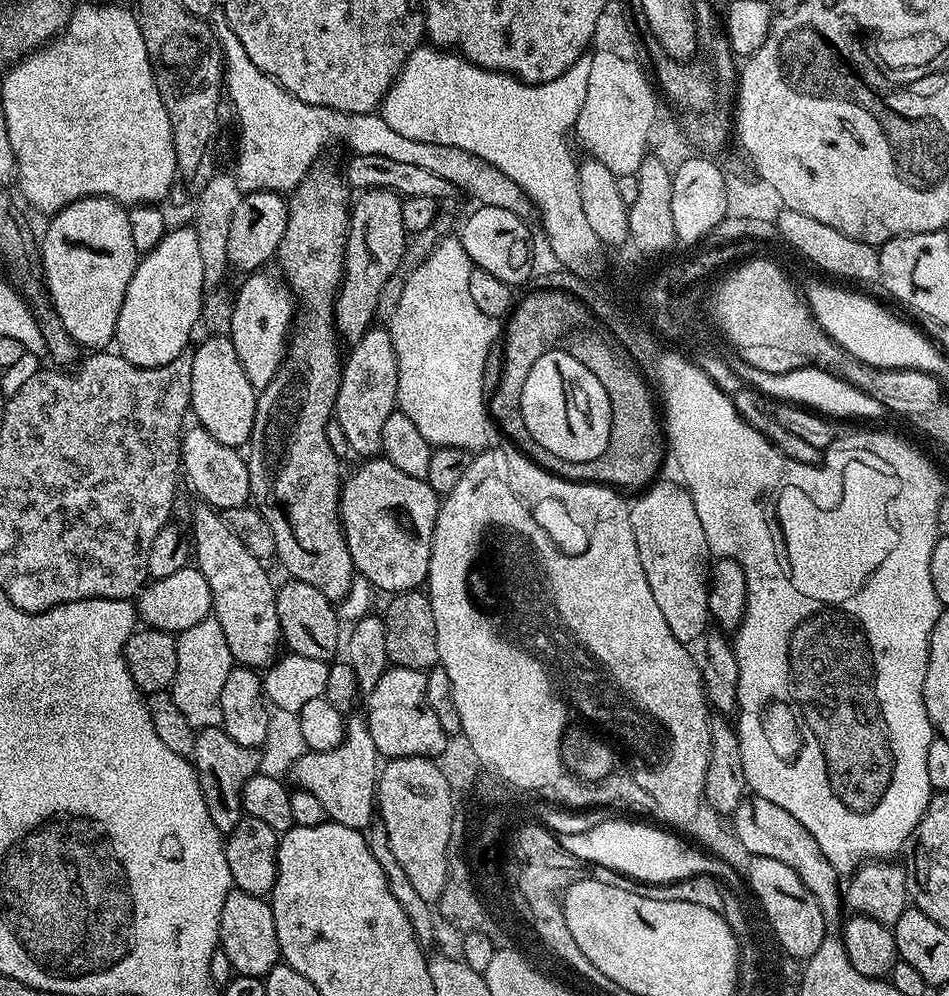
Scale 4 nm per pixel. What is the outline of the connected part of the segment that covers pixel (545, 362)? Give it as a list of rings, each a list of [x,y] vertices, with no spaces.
[[[549,351],[534,363],[522,391],[523,431],[546,450],[581,464],[597,458],[610,442],[611,408],[603,384],[572,354]]]

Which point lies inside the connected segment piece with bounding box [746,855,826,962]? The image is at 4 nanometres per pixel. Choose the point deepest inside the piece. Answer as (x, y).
(796, 920)

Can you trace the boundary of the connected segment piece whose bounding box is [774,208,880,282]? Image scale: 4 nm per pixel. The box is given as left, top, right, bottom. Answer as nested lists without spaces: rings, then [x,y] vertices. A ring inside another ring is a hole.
[[[784,208],[774,216],[779,239],[785,240],[796,252],[801,252],[812,264],[817,264],[824,272],[833,272],[836,276],[845,276],[848,280],[873,280],[880,278],[880,254],[873,245],[858,242],[854,238],[846,238],[834,226],[826,226],[826,222],[818,222],[806,214],[798,214],[798,210]]]

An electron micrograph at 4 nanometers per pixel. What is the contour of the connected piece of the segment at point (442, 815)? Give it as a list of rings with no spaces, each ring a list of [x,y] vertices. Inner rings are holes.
[[[397,756],[379,769],[376,786],[378,820],[390,838],[402,869],[418,895],[429,902],[439,901],[448,881],[452,848],[452,799],[454,793],[443,777],[439,763],[427,756]]]

